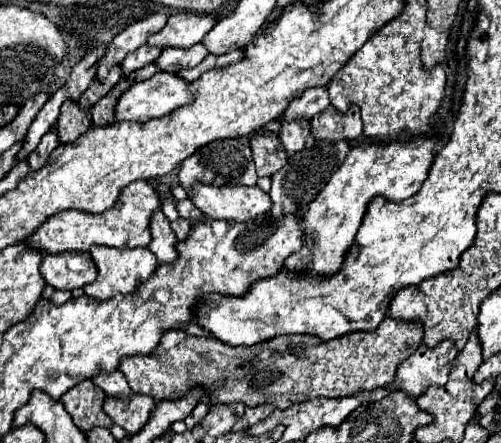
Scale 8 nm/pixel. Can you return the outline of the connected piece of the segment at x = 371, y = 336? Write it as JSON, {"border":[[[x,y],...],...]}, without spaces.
{"border":[[[385,318],[375,332],[351,332],[347,336],[341,336],[341,338],[335,338],[335,340],[329,340],[329,342],[323,342],[317,336],[277,336],[277,338],[271,338],[267,342],[259,342],[259,344],[255,344],[251,348],[247,348],[247,346],[235,348],[235,346],[227,346],[227,344],[215,340],[215,338],[197,338],[197,336],[189,336],[183,330],[169,330],[169,332],[163,334],[159,348],[153,354],[149,354],[149,356],[129,356],[129,358],[123,358],[121,364],[119,364],[119,370],[125,374],[129,386],[131,386],[131,390],[135,390],[135,394],[147,394],[147,396],[151,396],[151,398],[155,398],[159,402],[161,400],[183,398],[189,390],[203,388],[205,390],[205,396],[209,398],[209,406],[213,406],[213,404],[235,404],[235,402],[241,402],[245,406],[249,406],[249,408],[251,406],[259,406],[259,404],[273,404],[279,410],[287,410],[293,404],[315,400],[315,398],[321,398],[321,396],[325,396],[325,398],[343,398],[343,396],[351,396],[351,394],[357,394],[357,392],[369,392],[369,390],[381,388],[385,384],[391,384],[395,380],[395,372],[397,372],[399,364],[405,362],[421,346],[421,338],[423,338],[423,328],[419,324],[405,324],[405,322],[397,322],[393,318]]]}

